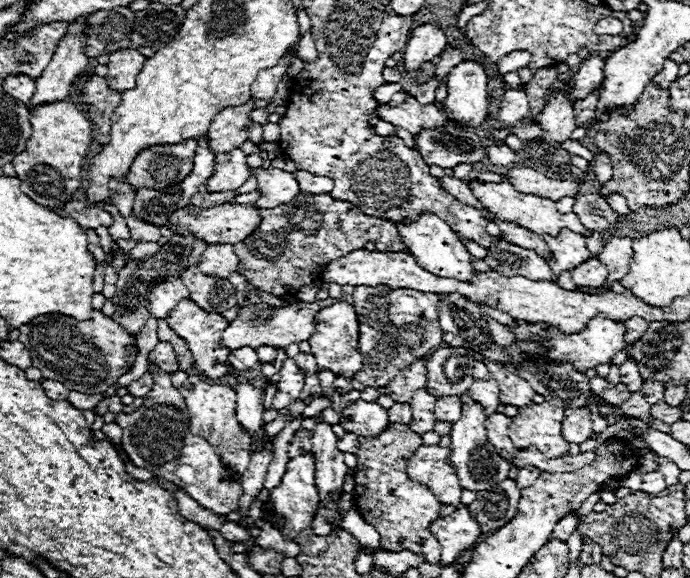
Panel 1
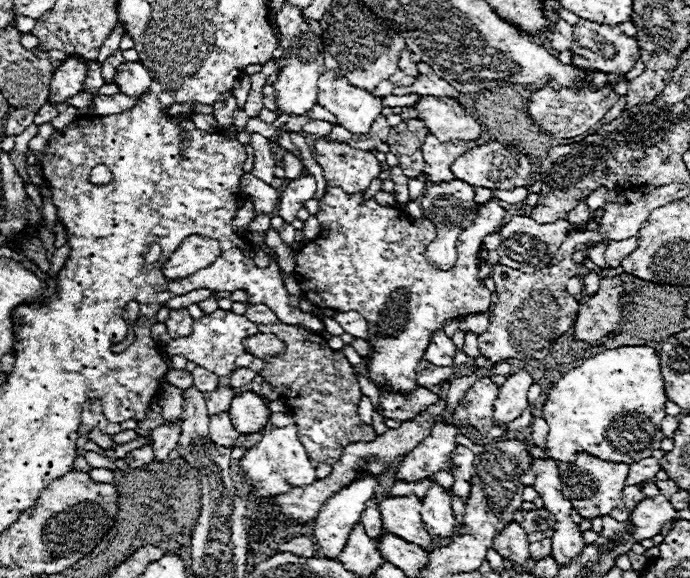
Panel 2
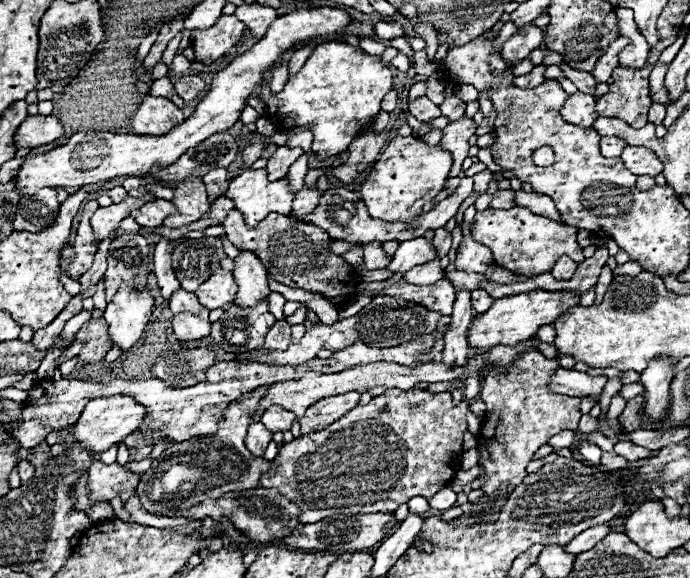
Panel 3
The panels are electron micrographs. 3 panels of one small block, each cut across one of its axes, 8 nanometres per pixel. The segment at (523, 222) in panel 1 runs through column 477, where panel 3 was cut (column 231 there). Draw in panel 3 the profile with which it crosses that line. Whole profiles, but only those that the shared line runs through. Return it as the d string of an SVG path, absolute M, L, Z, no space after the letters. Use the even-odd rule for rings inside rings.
M244 170L240 176L232 178L226 196L236 204L236 210L244 214L244 220L254 228L270 212L290 214L294 192L290 192L290 182L286 178L268 182L266 170Z

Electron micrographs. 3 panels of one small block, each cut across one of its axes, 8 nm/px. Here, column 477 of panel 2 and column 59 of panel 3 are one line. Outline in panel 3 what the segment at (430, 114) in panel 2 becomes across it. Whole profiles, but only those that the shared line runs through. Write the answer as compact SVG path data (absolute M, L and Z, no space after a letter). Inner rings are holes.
M28 116L18 132L14 134L14 144L20 148L36 148L50 144L64 136L64 126L56 116Z

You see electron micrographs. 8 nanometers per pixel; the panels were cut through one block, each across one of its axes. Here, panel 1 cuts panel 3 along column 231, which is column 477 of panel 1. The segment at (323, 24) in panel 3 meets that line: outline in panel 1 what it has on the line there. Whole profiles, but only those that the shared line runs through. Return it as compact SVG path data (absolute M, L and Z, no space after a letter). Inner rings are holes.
M464 60L446 76L448 96L442 110L460 126L478 128L488 118L488 78L478 62Z

